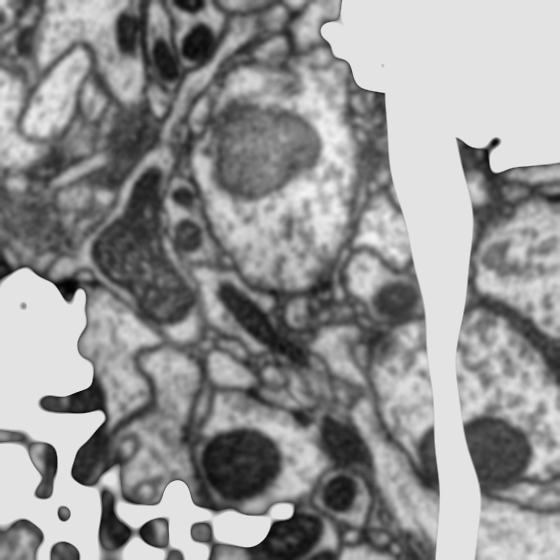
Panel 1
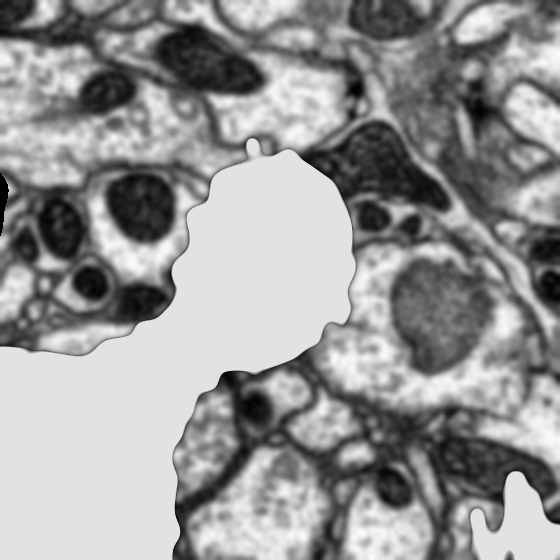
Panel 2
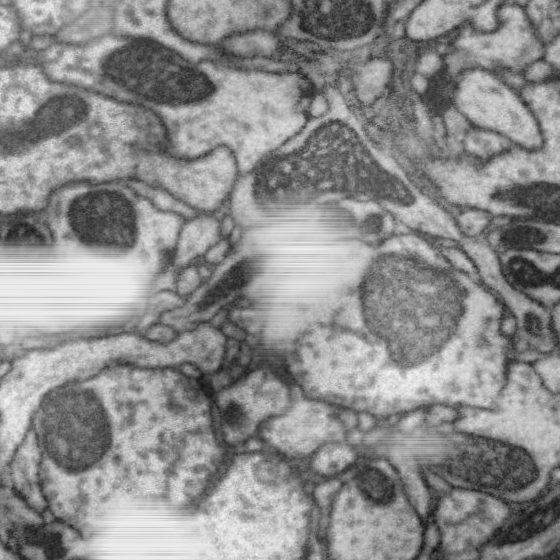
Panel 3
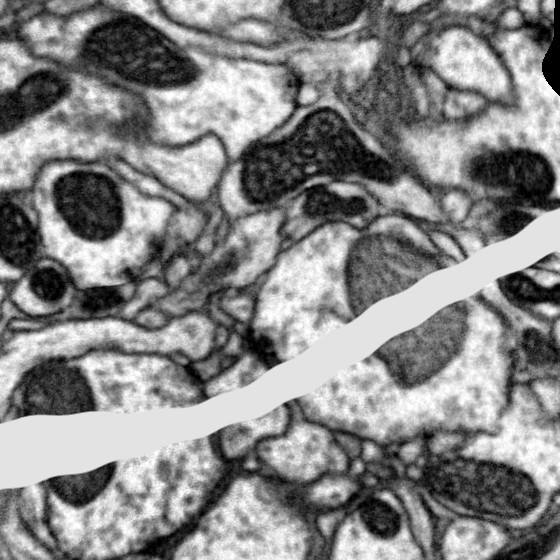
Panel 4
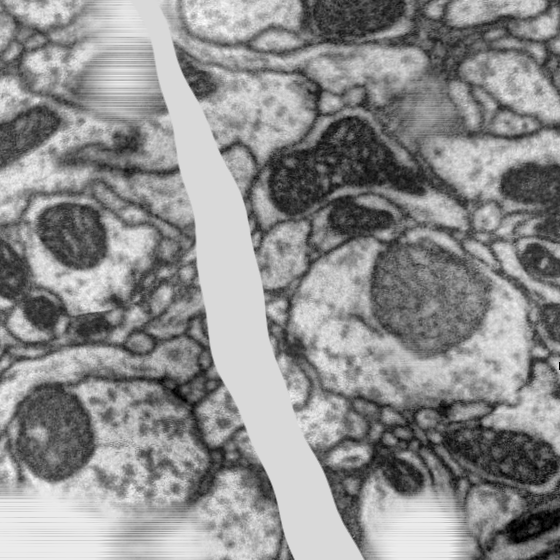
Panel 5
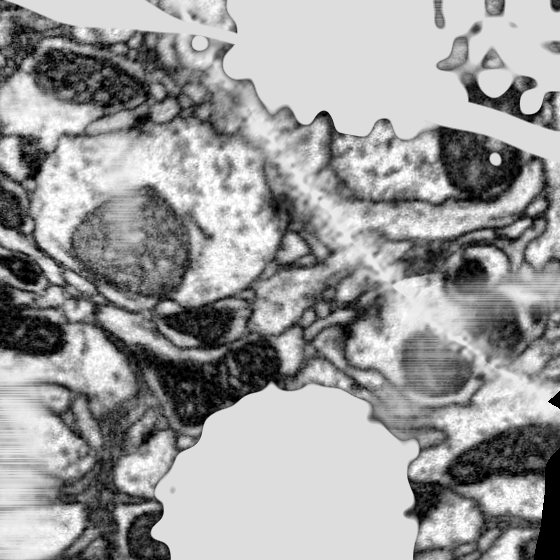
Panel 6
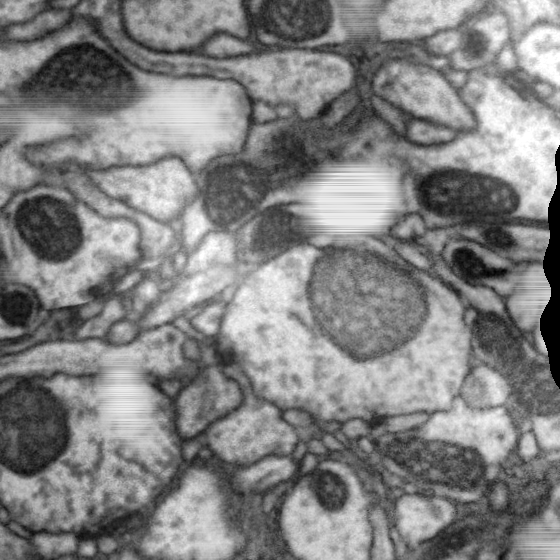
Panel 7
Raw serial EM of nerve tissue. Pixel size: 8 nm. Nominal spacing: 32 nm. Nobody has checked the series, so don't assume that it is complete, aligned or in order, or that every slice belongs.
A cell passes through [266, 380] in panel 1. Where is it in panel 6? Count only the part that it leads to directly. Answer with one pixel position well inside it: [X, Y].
[346, 290]

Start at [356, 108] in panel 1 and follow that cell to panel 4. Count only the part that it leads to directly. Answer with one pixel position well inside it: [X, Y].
[437, 444]

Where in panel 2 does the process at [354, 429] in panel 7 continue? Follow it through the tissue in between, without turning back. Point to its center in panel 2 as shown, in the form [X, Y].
[439, 420]

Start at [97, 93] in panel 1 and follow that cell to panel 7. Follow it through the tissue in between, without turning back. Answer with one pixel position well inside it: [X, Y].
[423, 131]

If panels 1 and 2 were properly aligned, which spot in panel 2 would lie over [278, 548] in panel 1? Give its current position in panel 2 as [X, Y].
[52, 210]

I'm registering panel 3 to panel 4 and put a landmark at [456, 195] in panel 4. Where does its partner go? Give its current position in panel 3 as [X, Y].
[471, 215]

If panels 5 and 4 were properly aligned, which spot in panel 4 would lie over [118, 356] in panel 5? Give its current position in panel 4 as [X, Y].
[129, 331]

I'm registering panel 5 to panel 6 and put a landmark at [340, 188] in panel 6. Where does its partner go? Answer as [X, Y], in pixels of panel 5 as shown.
[177, 389]

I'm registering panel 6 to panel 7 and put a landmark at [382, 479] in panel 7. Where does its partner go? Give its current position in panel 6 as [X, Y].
[146, 55]

